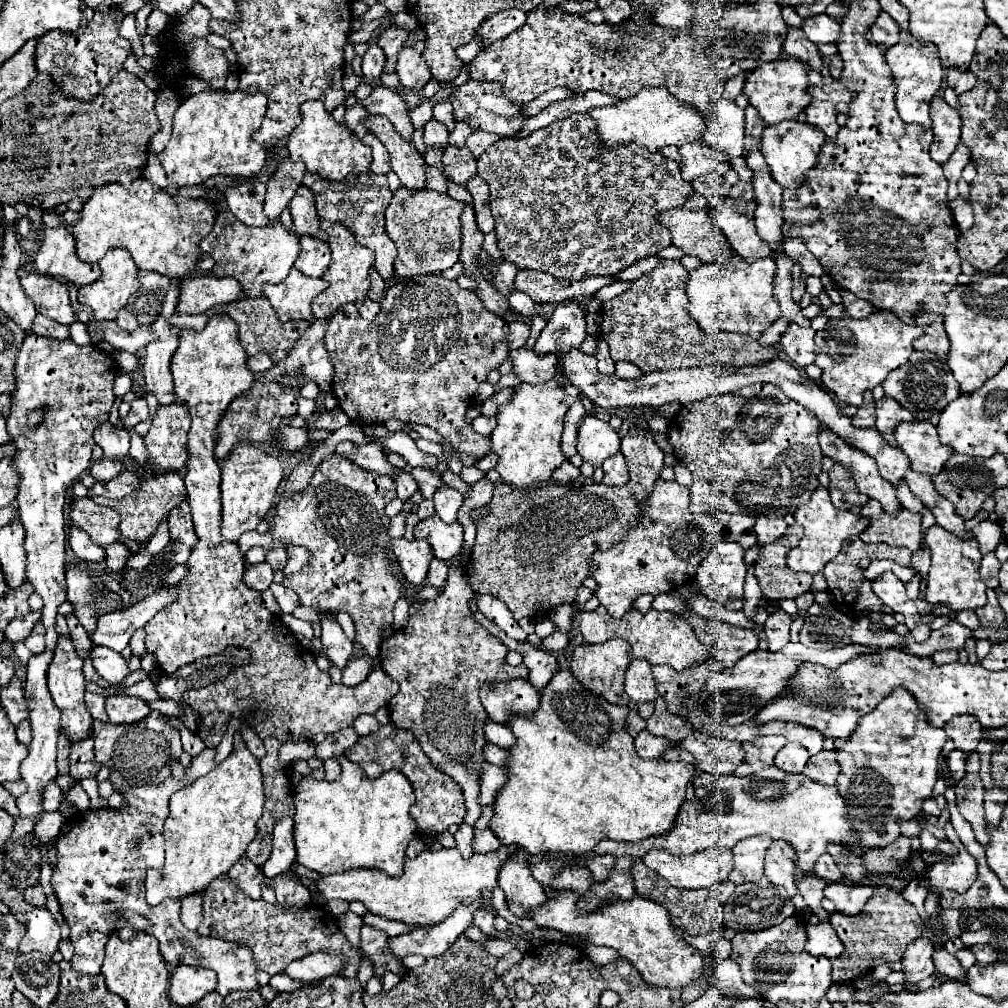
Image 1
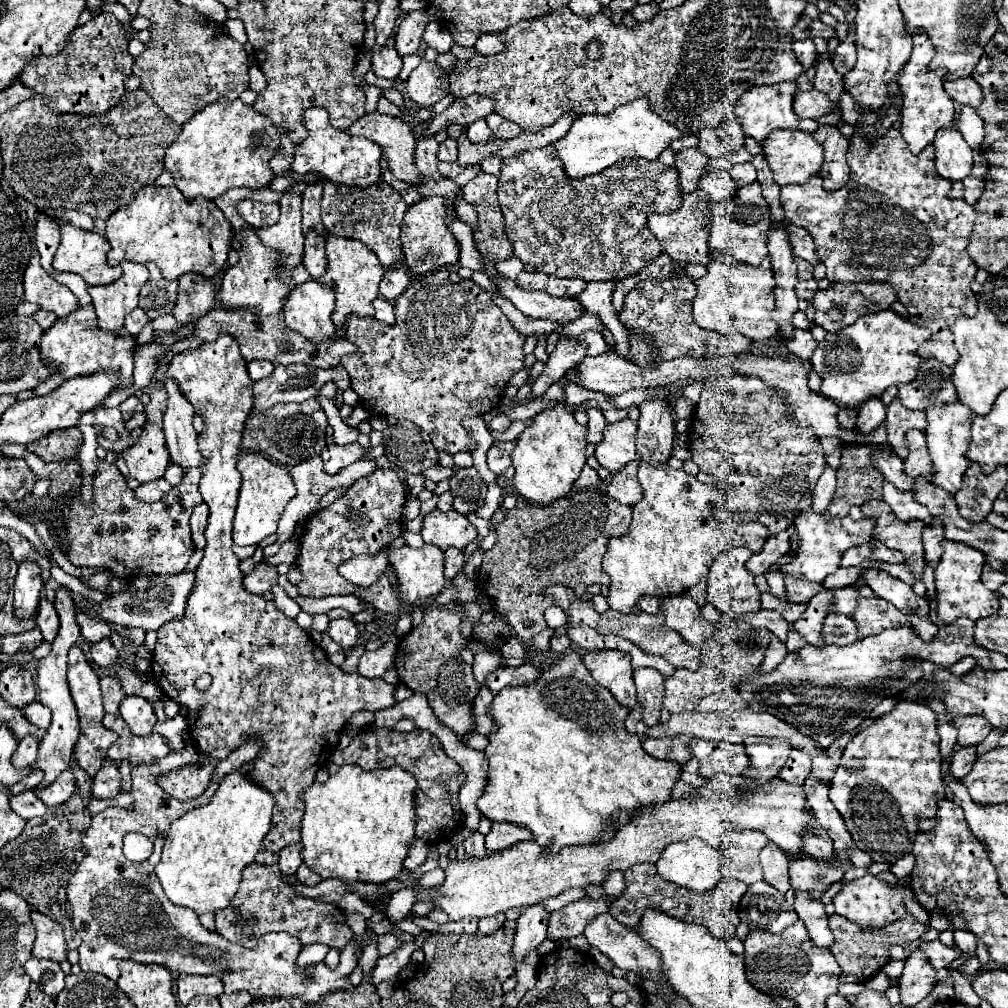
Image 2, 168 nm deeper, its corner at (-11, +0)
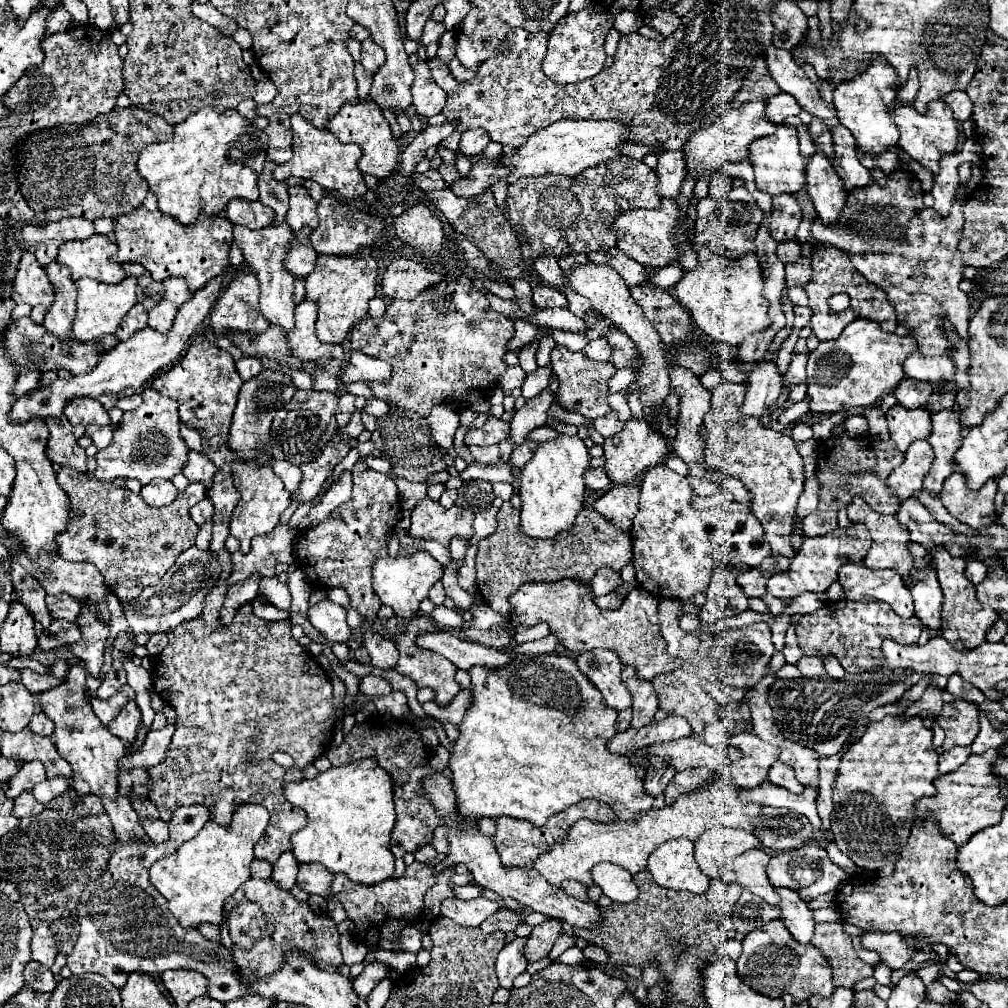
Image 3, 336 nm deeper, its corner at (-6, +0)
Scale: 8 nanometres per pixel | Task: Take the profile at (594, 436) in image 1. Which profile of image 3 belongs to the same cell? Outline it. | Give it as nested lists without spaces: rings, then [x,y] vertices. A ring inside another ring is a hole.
[[[629,419],[621,433],[605,439],[603,449],[605,449],[605,459],[607,459],[605,469],[607,469],[607,475],[611,477],[611,481],[615,485],[627,485],[627,483],[641,479],[641,475],[647,473],[647,469],[651,469],[653,465],[659,465],[665,459],[665,455],[669,455],[667,439],[661,437],[659,433],[655,433],[647,425],[647,421],[643,421],[643,419],[641,421]]]

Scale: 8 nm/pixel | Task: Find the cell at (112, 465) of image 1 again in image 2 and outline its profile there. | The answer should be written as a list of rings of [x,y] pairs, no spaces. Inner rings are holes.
[[[156,389],[150,393],[150,403],[144,407],[144,413],[148,415],[148,423],[144,425],[140,439],[124,451],[108,450],[105,460],[112,464],[118,457],[125,460],[128,458],[130,477],[138,479],[140,483],[162,477],[170,461],[166,451],[166,439],[162,433],[164,411],[166,411],[166,391]]]

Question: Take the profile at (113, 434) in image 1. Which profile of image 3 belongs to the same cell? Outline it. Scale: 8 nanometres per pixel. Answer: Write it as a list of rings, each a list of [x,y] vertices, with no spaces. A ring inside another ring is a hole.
[[[79,397],[79,401],[71,401],[71,405],[63,409],[63,415],[69,419],[71,425],[109,425],[107,409],[91,397]]]

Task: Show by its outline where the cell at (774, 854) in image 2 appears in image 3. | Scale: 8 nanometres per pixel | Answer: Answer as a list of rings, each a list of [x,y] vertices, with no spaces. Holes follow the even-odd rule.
[[[749,849],[747,853],[739,855],[733,861],[733,873],[737,875],[735,883],[749,889],[751,893],[761,897],[763,901],[767,901],[771,905],[777,905],[779,895],[775,893],[773,885],[769,883],[767,875],[765,875],[767,861],[769,861],[769,855],[763,849]]]

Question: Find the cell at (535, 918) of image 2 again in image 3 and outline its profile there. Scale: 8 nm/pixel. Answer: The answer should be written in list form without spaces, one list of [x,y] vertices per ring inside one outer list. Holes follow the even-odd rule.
[[[515,939],[513,943],[505,945],[501,949],[501,953],[497,955],[495,961],[495,969],[497,969],[497,977],[499,977],[499,987],[505,989],[513,989],[513,979],[525,971],[527,961],[523,957],[523,947],[525,947],[527,939]]]

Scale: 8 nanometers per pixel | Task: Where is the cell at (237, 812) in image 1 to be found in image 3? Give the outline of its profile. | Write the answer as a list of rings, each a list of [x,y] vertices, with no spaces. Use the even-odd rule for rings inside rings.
[[[239,805],[229,829],[209,821],[197,837],[183,843],[177,853],[151,867],[149,881],[167,899],[169,911],[177,917],[181,927],[195,929],[201,923],[223,923],[223,901],[249,879],[253,845],[263,835],[267,823],[269,813],[261,805]]]

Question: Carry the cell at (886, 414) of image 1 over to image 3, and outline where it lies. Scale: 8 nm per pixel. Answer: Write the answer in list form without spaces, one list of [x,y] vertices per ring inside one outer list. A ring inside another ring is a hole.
[[[895,405],[887,411],[887,421],[891,439],[901,451],[907,451],[913,441],[927,439],[931,433],[931,419],[927,409],[905,409],[903,405]]]

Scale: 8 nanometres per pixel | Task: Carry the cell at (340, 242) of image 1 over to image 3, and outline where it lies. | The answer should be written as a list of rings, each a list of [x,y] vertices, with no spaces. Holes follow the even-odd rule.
[[[319,255],[317,257],[315,271],[305,279],[305,299],[315,301],[319,307],[315,333],[321,343],[343,343],[349,331],[353,329],[353,325],[367,315],[369,301],[377,295],[377,271],[379,271],[377,261],[371,257],[367,259],[351,259],[351,257],[341,257],[341,255]]]

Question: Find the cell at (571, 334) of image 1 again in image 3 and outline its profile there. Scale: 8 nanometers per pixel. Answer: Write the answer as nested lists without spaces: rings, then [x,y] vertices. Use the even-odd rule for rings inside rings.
[[[547,389],[539,397],[527,401],[525,407],[515,411],[515,417],[511,421],[511,435],[509,435],[515,447],[519,447],[531,431],[545,425],[547,411],[549,411],[551,403],[553,403],[553,397],[551,397],[551,391]]]

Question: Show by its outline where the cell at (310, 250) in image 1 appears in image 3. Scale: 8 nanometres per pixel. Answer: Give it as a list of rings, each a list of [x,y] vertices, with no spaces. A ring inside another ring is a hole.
[[[303,227],[299,235],[291,239],[291,253],[287,253],[287,271],[295,277],[307,277],[315,269],[317,253],[309,243],[309,227]]]

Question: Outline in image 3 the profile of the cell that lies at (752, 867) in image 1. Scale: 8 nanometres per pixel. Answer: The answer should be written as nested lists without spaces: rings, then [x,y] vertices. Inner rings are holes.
[[[715,827],[703,833],[699,841],[695,841],[695,861],[707,877],[733,881],[733,873],[729,869],[733,859],[755,847],[759,847],[755,835],[743,829]]]

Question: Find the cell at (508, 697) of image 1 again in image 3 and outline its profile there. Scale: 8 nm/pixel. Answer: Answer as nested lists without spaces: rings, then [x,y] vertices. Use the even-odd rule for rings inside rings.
[[[447,631],[423,633],[415,639],[415,645],[447,657],[449,661],[453,661],[453,665],[457,669],[465,669],[465,671],[473,665],[485,665],[485,667],[497,669],[497,667],[509,663],[509,655],[505,655],[503,651],[465,641]]]

